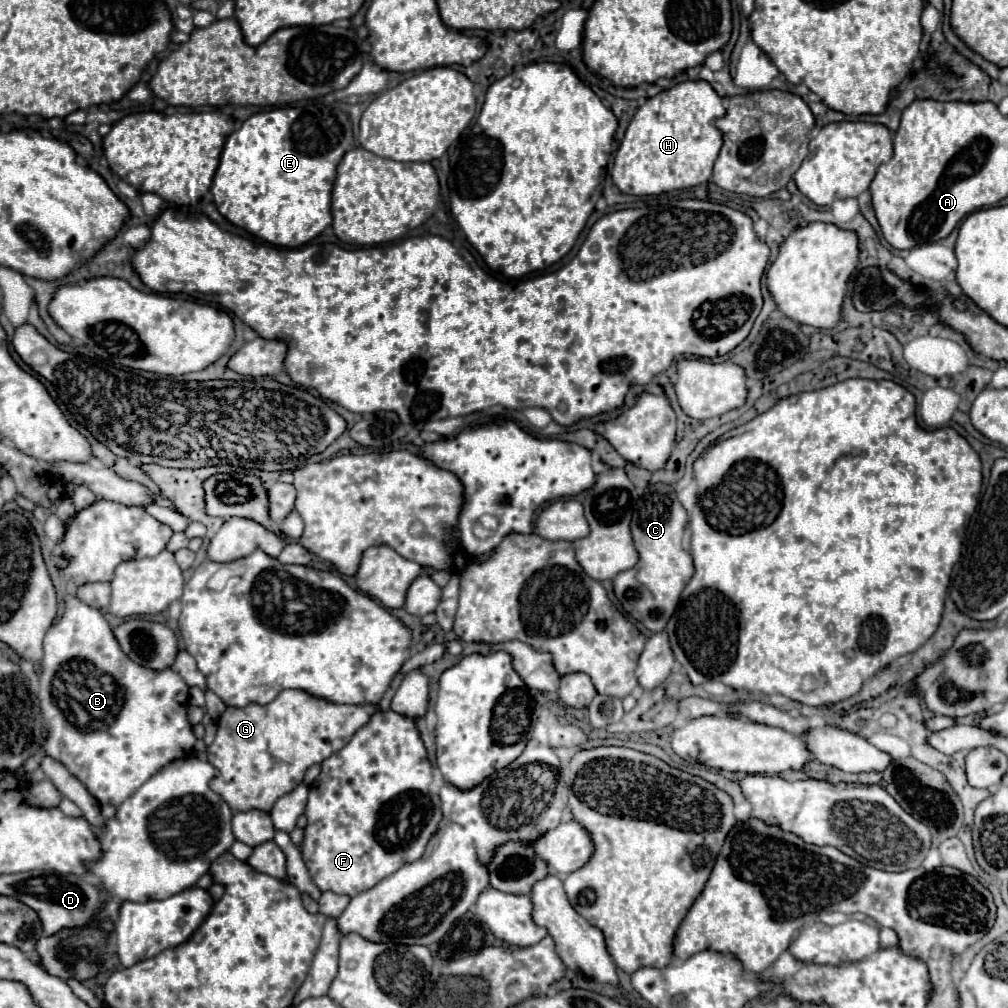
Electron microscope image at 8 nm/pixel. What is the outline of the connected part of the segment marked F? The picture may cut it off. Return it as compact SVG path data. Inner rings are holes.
M394 710L376 712L338 754L322 762L320 778L310 788L304 808L308 824L300 852L314 884L322 892L356 896L394 874L400 866L418 860L442 816L440 798L430 790L430 784L432 764L414 720Z

